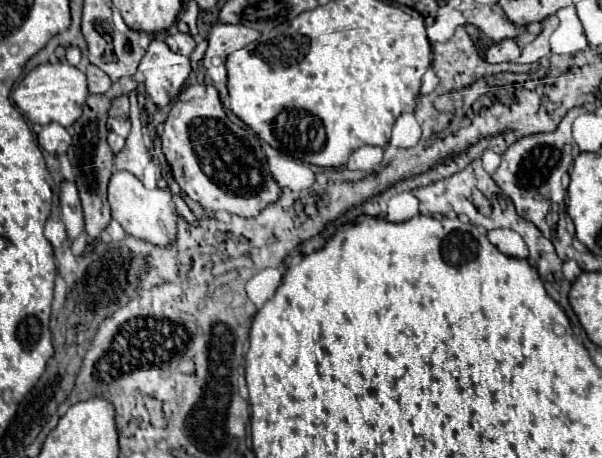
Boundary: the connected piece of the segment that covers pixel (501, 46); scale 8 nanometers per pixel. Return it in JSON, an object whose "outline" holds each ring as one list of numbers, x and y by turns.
{"outline":[[503,40,499,44,493,44,487,54,485,54,485,60,489,64,499,64,499,62,513,62,517,60,521,54,521,48,515,44,515,40]]}

